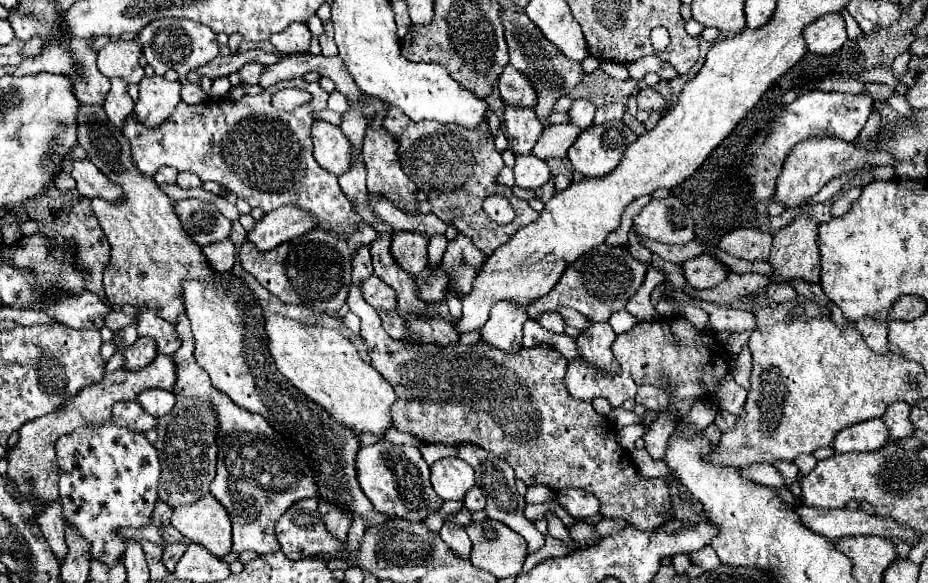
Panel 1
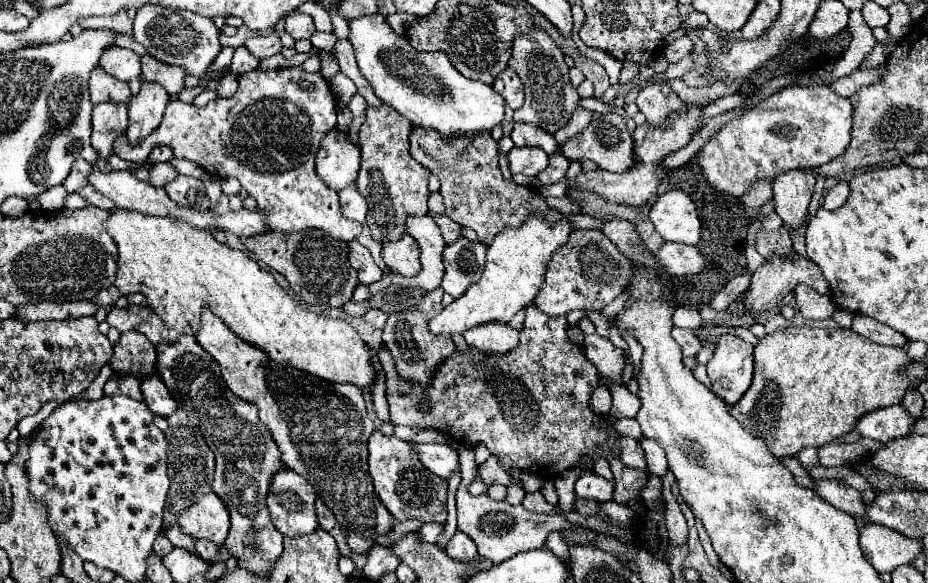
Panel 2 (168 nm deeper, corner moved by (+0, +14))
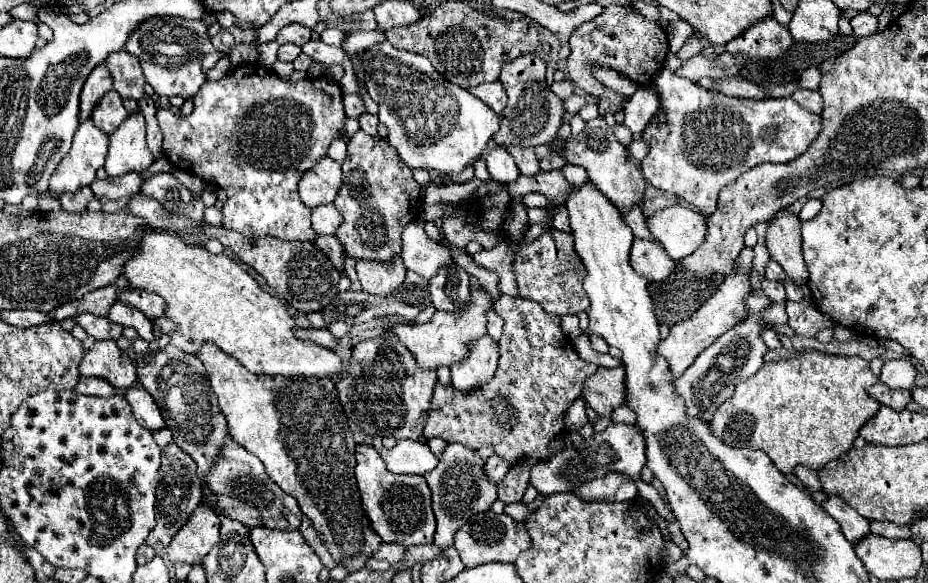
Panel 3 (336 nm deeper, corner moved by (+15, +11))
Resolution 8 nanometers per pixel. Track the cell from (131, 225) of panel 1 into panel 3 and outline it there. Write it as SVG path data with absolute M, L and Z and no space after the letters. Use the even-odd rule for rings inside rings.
M144 233L142 249L132 257L122 271L128 277L134 289L144 289L156 293L168 301L168 319L180 325L176 333L170 335L170 343L180 347L186 353L198 353L202 343L214 343L230 357L238 359L252 373L270 373L270 375L292 375L292 377L330 377L340 375L344 371L342 359L320 347L316 343L306 343L296 339L294 335L294 319L288 315L284 303L270 293L266 293L258 283L228 255L214 255L200 245L188 245L180 237L172 237L170 233Z

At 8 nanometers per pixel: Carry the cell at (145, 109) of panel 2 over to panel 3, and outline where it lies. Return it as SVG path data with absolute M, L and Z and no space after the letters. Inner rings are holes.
M128 115L128 121L110 135L110 149L106 157L106 173L110 177L126 175L130 171L144 171L154 163L154 155L146 145L144 115Z

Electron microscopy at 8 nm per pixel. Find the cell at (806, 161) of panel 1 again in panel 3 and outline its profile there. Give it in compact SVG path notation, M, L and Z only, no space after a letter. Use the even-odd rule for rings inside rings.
M778 213L770 219L770 227L766 233L766 247L770 257L780 263L786 277L796 285L808 281L808 269L802 259L802 237L800 237L800 221L792 213Z

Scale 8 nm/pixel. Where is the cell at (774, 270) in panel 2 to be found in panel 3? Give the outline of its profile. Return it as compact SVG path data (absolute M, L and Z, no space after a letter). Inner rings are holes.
M740 273L728 275L722 281L722 285L718 287L718 291L688 321L674 325L670 329L670 335L658 343L658 355L668 361L668 369L674 379L678 379L694 363L694 359L708 345L712 345L712 341L716 341L716 337L726 333L728 329L732 329L732 325L736 325L736 321L744 319L744 305L742 303L744 303L744 297L750 293L750 289L752 289L752 285L750 285L748 275L740 275Z

